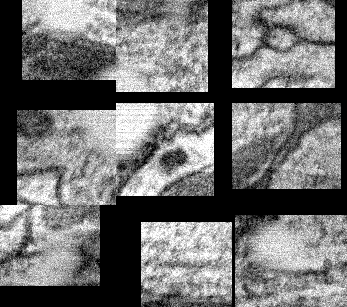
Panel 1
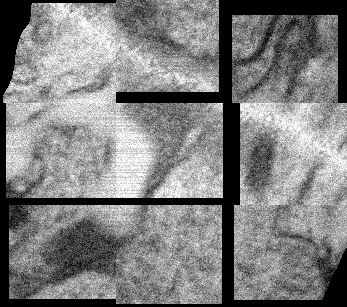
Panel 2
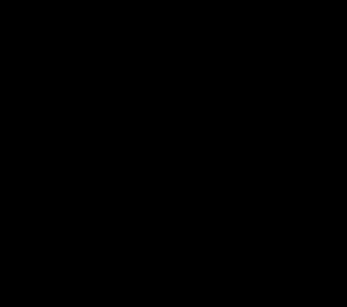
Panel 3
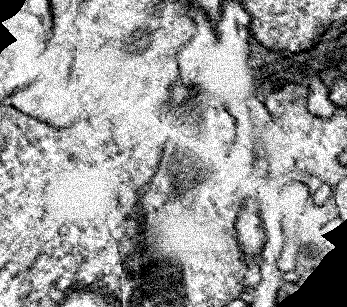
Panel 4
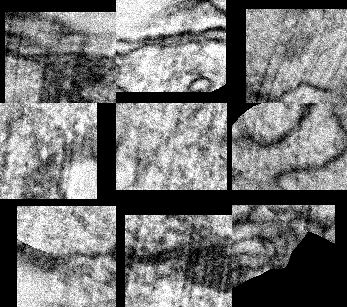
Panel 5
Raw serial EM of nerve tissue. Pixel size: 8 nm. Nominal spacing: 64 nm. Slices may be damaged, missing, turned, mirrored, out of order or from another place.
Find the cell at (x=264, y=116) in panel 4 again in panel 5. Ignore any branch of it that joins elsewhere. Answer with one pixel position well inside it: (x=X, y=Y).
(x=124, y=47)

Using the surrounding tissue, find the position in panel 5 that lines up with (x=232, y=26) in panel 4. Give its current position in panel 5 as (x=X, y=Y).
(x=30, y=42)

